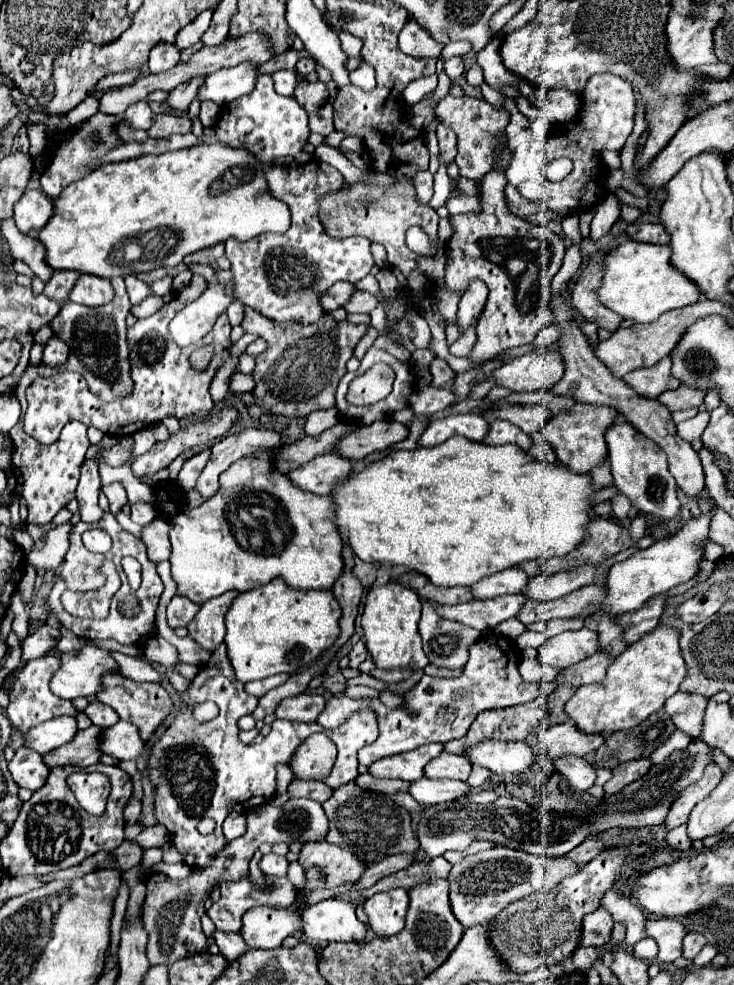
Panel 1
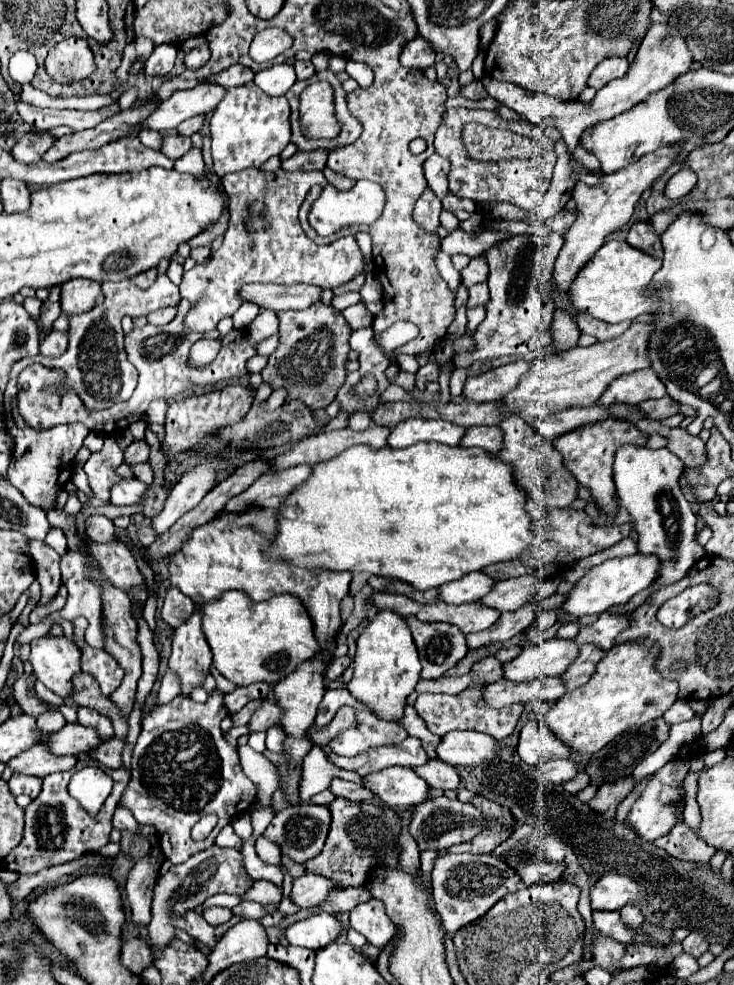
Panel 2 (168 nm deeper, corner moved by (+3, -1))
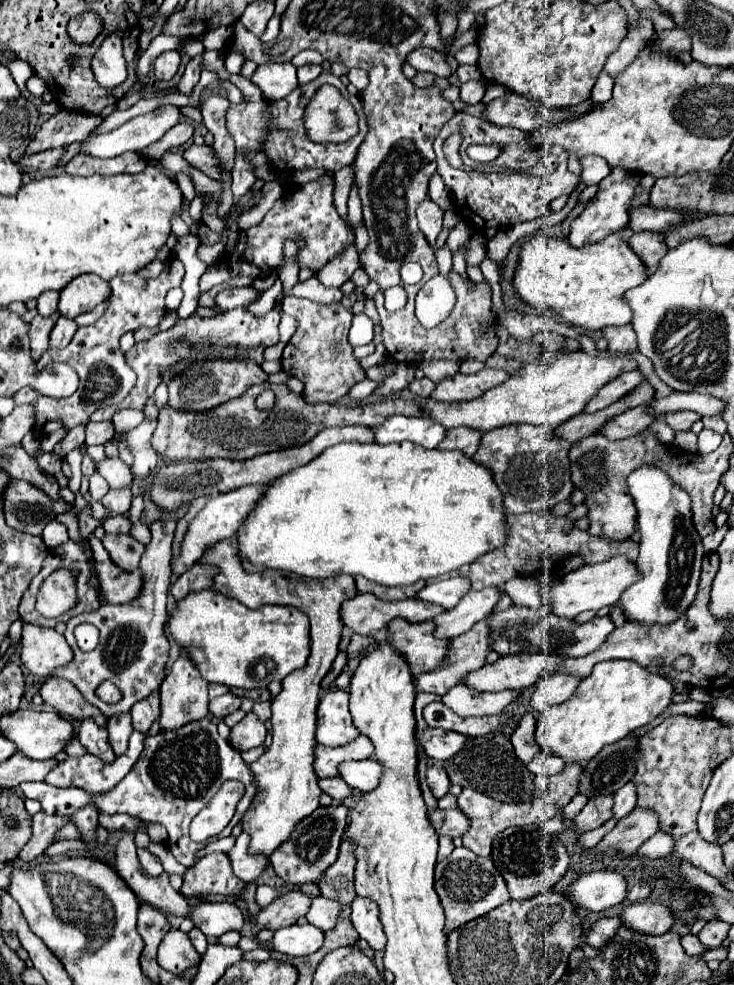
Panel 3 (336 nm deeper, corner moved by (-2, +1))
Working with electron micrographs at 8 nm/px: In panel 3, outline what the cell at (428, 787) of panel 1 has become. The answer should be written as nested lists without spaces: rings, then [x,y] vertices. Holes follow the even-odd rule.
[[[373,759],[347,761],[339,765],[339,775],[347,781],[347,785],[355,787],[361,793],[367,793],[379,785],[379,779],[383,777],[383,765],[375,763]]]

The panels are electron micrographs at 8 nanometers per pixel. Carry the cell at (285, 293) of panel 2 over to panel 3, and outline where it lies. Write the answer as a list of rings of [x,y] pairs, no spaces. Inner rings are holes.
[[[247,285],[247,287],[227,287],[217,295],[217,305],[225,311],[235,309],[235,307],[247,307],[251,305],[255,299],[261,297],[263,291]]]

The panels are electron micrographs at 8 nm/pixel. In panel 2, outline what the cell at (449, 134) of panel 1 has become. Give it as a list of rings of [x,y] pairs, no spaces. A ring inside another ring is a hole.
[[[434,153],[424,165],[424,175],[426,175],[428,187],[434,191],[434,195],[438,199],[444,199],[448,195],[448,179],[446,179],[448,169],[450,169],[448,161],[442,161],[442,157],[438,157],[438,153]]]

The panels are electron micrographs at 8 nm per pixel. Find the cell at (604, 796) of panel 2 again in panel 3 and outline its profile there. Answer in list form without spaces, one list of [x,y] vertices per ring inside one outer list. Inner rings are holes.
[[[597,795],[591,797],[589,803],[581,809],[581,813],[573,819],[579,831],[589,831],[597,829],[603,823],[607,823],[613,817],[613,795]]]

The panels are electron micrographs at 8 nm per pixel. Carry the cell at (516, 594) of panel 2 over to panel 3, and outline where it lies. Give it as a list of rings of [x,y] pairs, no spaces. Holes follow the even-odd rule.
[[[487,587],[481,591],[469,591],[457,607],[449,609],[443,615],[437,615],[433,621],[437,625],[435,635],[453,639],[455,635],[467,633],[479,619],[487,617],[491,609],[499,603],[503,595],[503,587]]]

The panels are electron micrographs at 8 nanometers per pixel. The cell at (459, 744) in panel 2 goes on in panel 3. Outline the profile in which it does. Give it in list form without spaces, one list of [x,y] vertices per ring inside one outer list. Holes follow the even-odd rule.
[[[429,727],[419,735],[419,739],[423,743],[425,755],[431,759],[439,759],[439,761],[455,757],[463,749],[463,743],[467,741],[465,735],[459,735],[455,731],[429,729]]]

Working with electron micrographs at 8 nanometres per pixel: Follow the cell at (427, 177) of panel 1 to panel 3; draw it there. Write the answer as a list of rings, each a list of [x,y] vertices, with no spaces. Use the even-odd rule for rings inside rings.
[[[425,199],[425,201],[417,207],[417,221],[419,221],[419,227],[421,227],[423,235],[427,237],[429,245],[435,247],[437,235],[439,235],[441,229],[443,229],[443,209],[441,209],[435,201]]]

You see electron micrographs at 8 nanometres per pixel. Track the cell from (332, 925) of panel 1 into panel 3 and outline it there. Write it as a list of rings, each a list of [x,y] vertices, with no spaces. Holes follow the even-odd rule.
[[[307,923],[307,925],[289,925],[275,931],[273,949],[291,957],[303,957],[315,953],[325,941],[325,931]]]

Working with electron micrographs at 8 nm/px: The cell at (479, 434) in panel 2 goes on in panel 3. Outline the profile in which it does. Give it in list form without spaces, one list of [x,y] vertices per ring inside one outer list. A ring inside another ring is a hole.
[[[455,427],[455,429],[449,429],[445,441],[439,443],[439,449],[459,449],[471,457],[479,449],[481,437],[483,437],[483,433],[471,431],[471,427]]]

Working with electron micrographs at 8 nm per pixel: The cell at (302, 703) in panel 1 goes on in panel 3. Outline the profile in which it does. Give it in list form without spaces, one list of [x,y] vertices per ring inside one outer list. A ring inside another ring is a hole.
[[[249,711],[239,725],[235,725],[231,729],[231,737],[229,743],[237,749],[237,751],[247,751],[251,747],[259,747],[263,743],[263,721]]]

